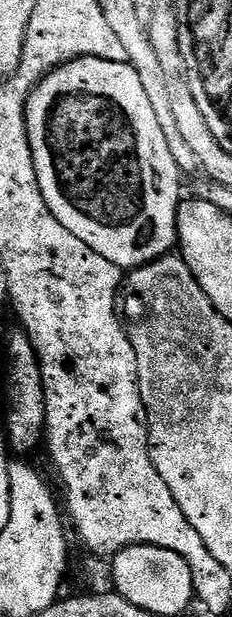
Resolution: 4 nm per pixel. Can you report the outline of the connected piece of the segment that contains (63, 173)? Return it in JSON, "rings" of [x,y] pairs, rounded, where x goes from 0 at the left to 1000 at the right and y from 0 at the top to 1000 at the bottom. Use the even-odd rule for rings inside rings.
{"rings":[[[358,92],[241,109],[125,154],[108,194],[159,298],[203,339],[272,371],[323,378],[358,397],[526,436],[612,433],[763,400],[763,334],[789,321],[789,279],[754,267],[737,241],[720,241],[720,222],[685,209],[634,144],[616,144],[599,118],[556,100]]]}

